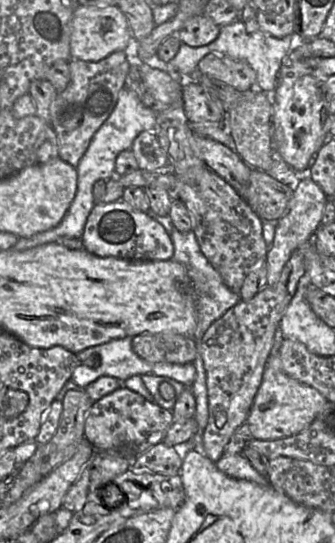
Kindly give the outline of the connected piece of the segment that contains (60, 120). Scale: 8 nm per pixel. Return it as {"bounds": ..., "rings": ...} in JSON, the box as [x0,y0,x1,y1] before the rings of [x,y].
{"bounds":[49,51,130,167],"rings":[[[124,51],[113,52],[99,61],[68,56],[66,62],[69,82],[51,105],[49,124],[57,138],[57,157],[75,167],[94,132],[110,114],[118,91],[125,86],[130,64]]]}

